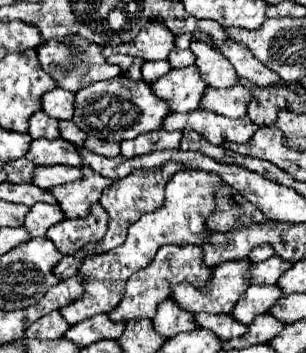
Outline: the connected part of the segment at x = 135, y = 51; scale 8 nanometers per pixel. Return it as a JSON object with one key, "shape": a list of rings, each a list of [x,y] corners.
{"shape":[[[151,21],[139,31],[139,35],[133,41],[123,43],[119,47],[103,47],[101,51],[103,51],[103,57],[109,57],[111,53],[119,51],[125,55],[141,57],[145,61],[157,61],[157,59],[167,59],[167,53],[171,53],[173,47],[175,47],[173,35],[169,33],[169,29],[165,25]]]}

